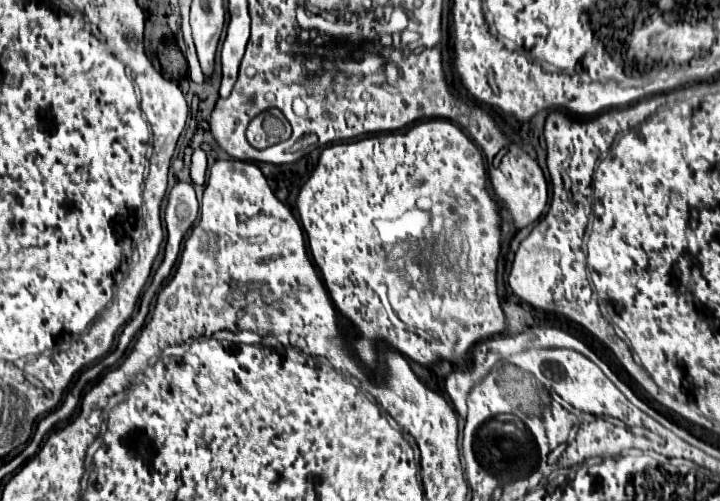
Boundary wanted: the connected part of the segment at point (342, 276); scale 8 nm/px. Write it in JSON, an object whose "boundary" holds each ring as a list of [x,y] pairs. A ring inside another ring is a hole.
{"boundary":[[[430,119],[430,121],[420,121],[400,133],[378,133],[378,135],[364,137],[360,141],[330,145],[322,151],[318,167],[314,169],[312,177],[304,183],[296,205],[298,205],[302,225],[308,233],[310,253],[322,273],[322,281],[324,281],[334,305],[338,307],[338,311],[344,317],[348,317],[350,323],[354,325],[354,329],[358,333],[354,347],[356,347],[358,359],[366,363],[368,367],[376,365],[376,347],[382,343],[392,349],[398,349],[402,355],[418,361],[420,365],[430,365],[438,359],[448,359],[452,363],[460,363],[466,359],[466,353],[478,341],[504,331],[504,327],[506,327],[504,313],[502,313],[500,299],[496,293],[496,261],[500,255],[498,205],[486,189],[482,155],[480,155],[478,147],[466,137],[466,133],[458,125],[454,125],[446,119]]]}

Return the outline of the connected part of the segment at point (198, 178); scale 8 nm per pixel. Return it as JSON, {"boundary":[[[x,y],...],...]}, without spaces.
{"boundary":[[[196,149],[194,155],[192,155],[190,175],[192,175],[194,183],[198,183],[198,185],[204,183],[204,175],[206,175],[206,153],[202,149]]]}

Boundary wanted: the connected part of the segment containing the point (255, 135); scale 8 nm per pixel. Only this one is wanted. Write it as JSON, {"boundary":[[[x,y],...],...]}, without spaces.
{"boundary":[[[258,115],[250,121],[248,125],[248,131],[246,131],[246,139],[248,143],[254,147],[254,149],[266,149],[278,141],[282,141],[282,137],[270,137],[264,127],[262,127],[262,121],[264,121],[264,115]]]}

